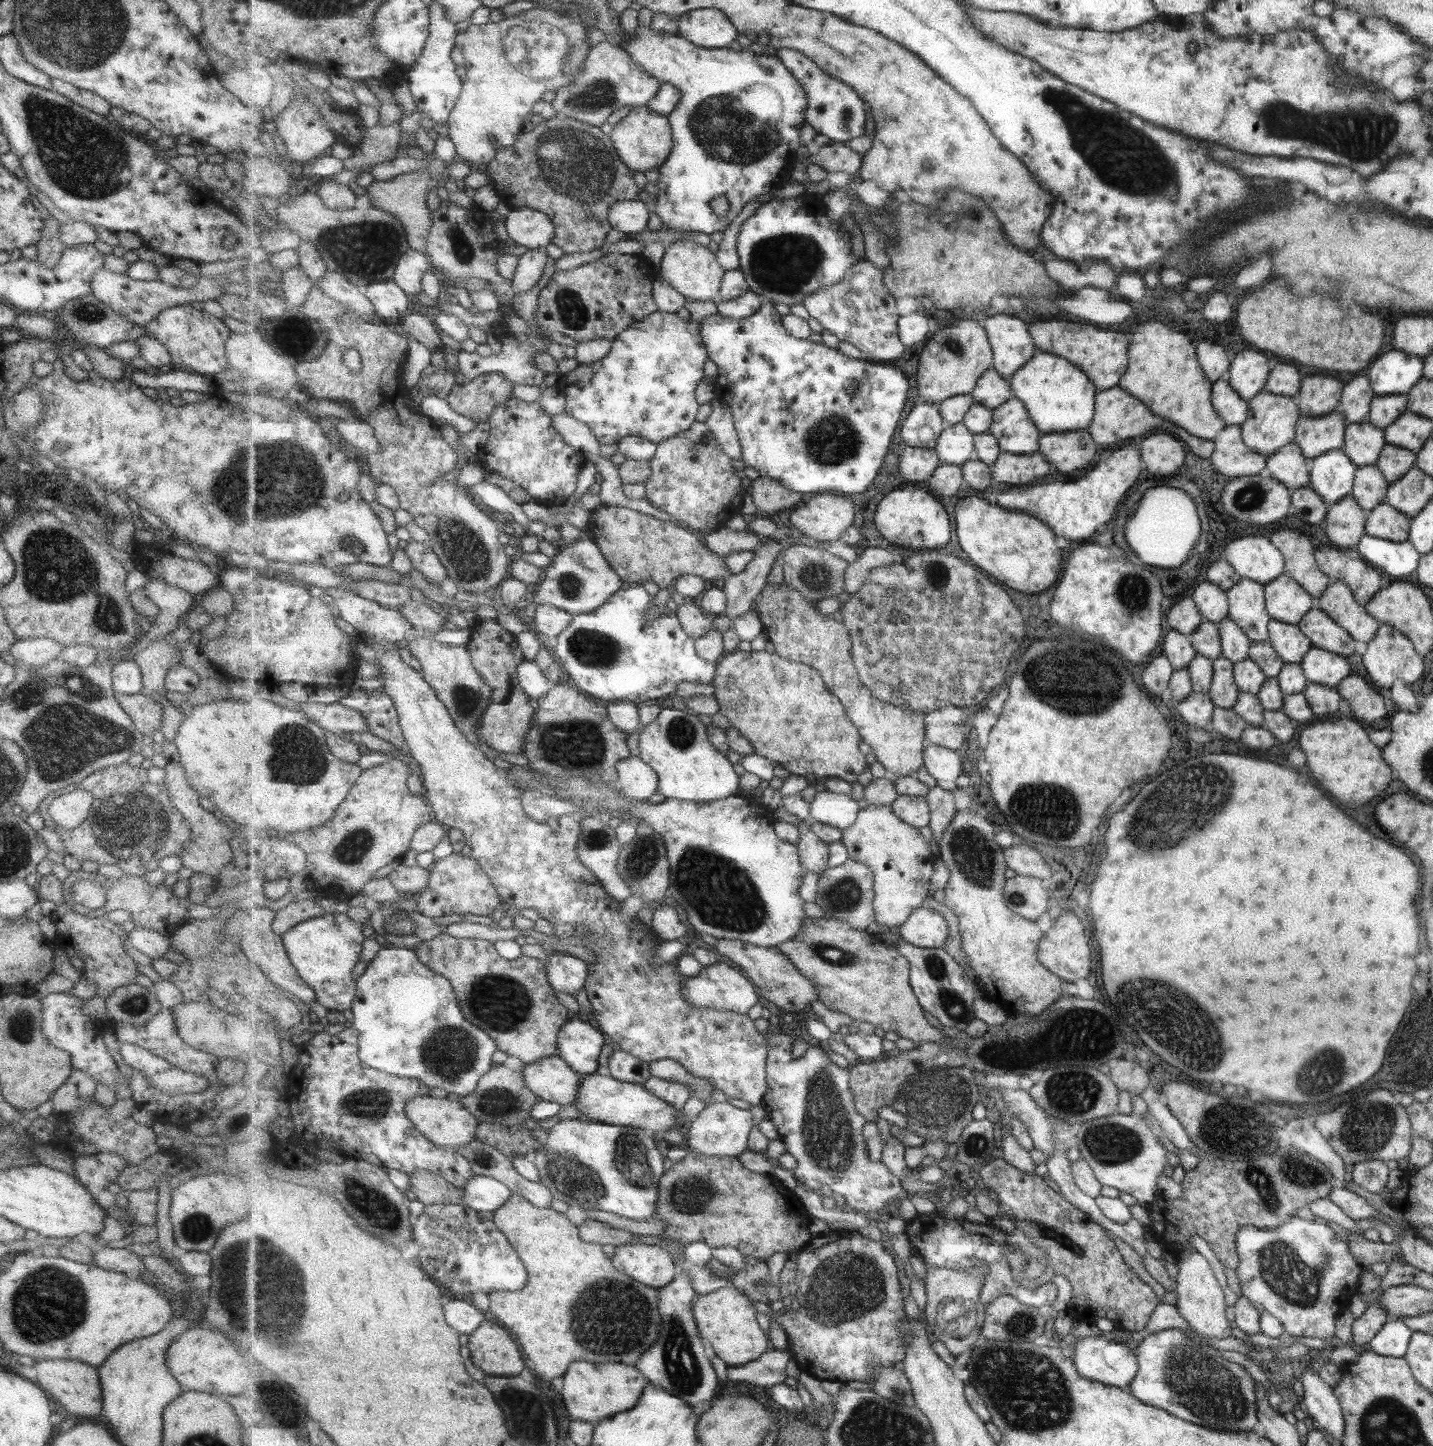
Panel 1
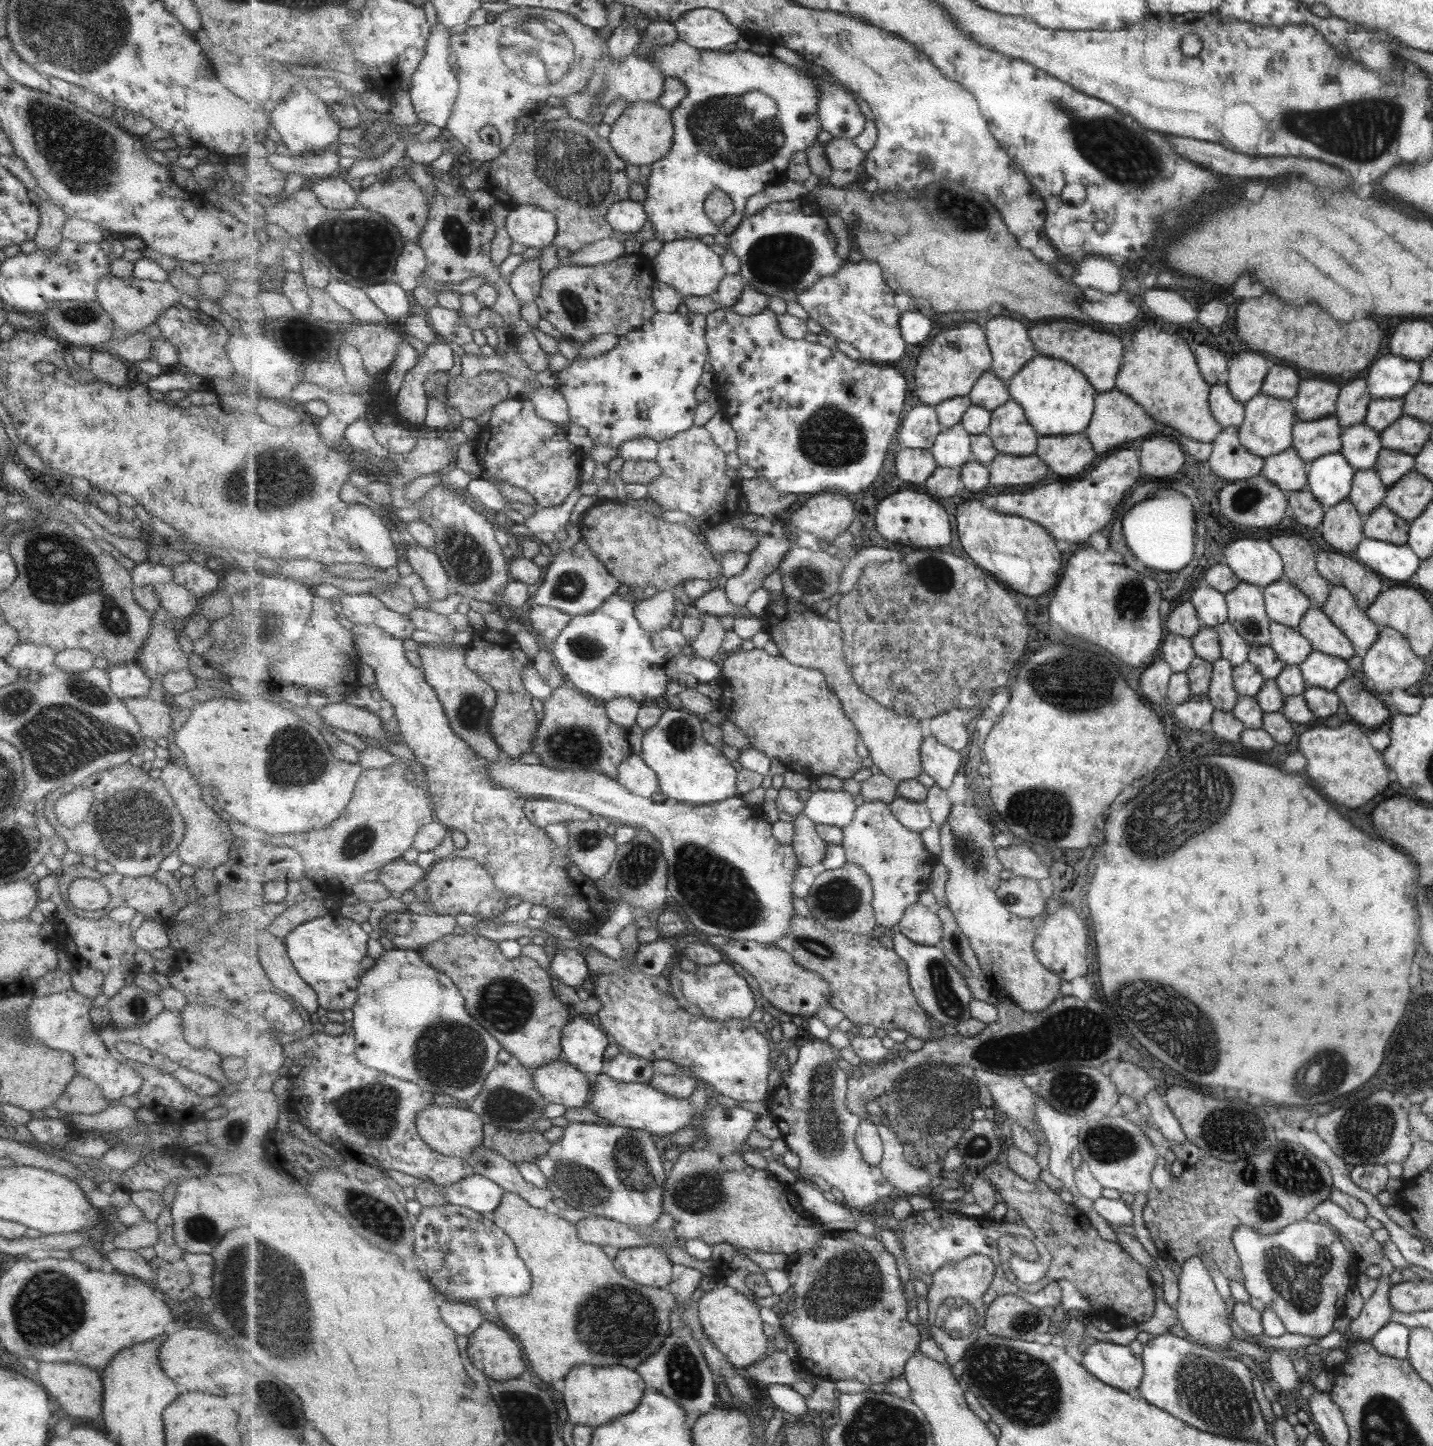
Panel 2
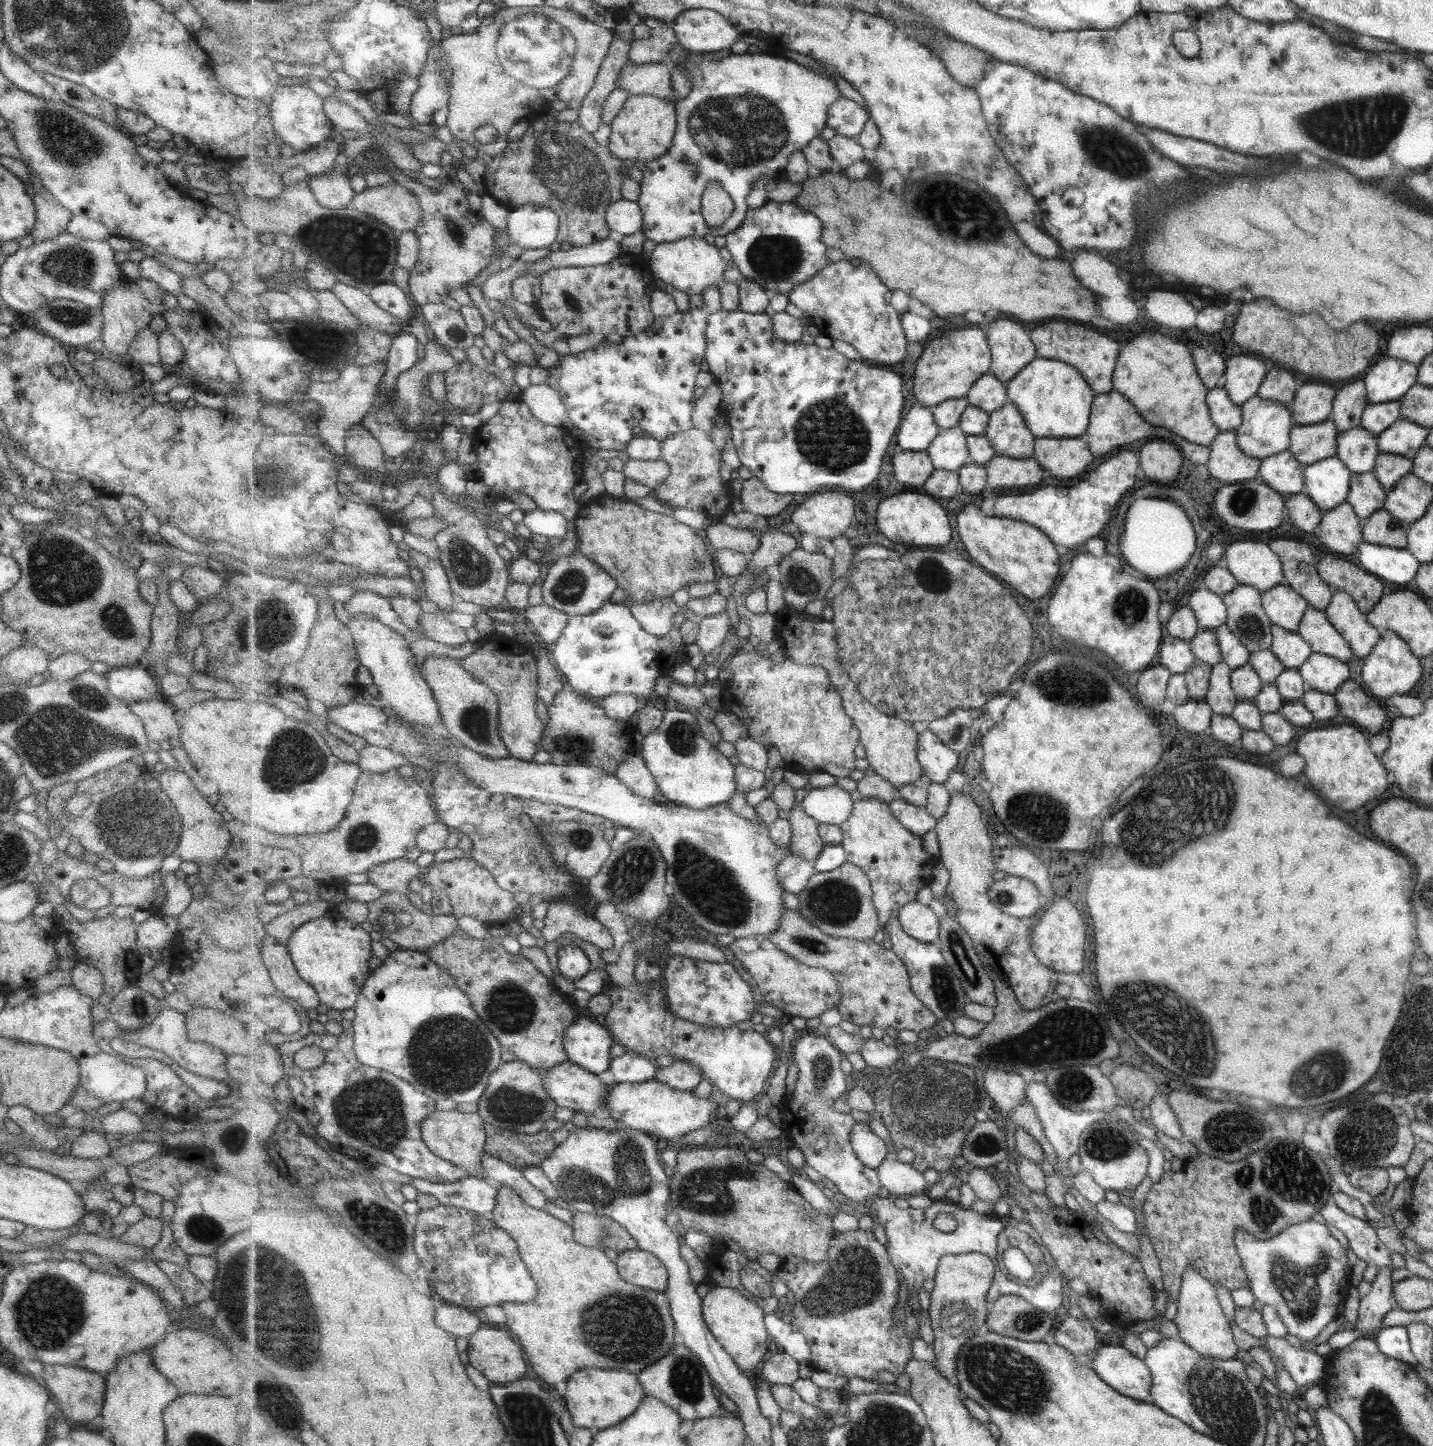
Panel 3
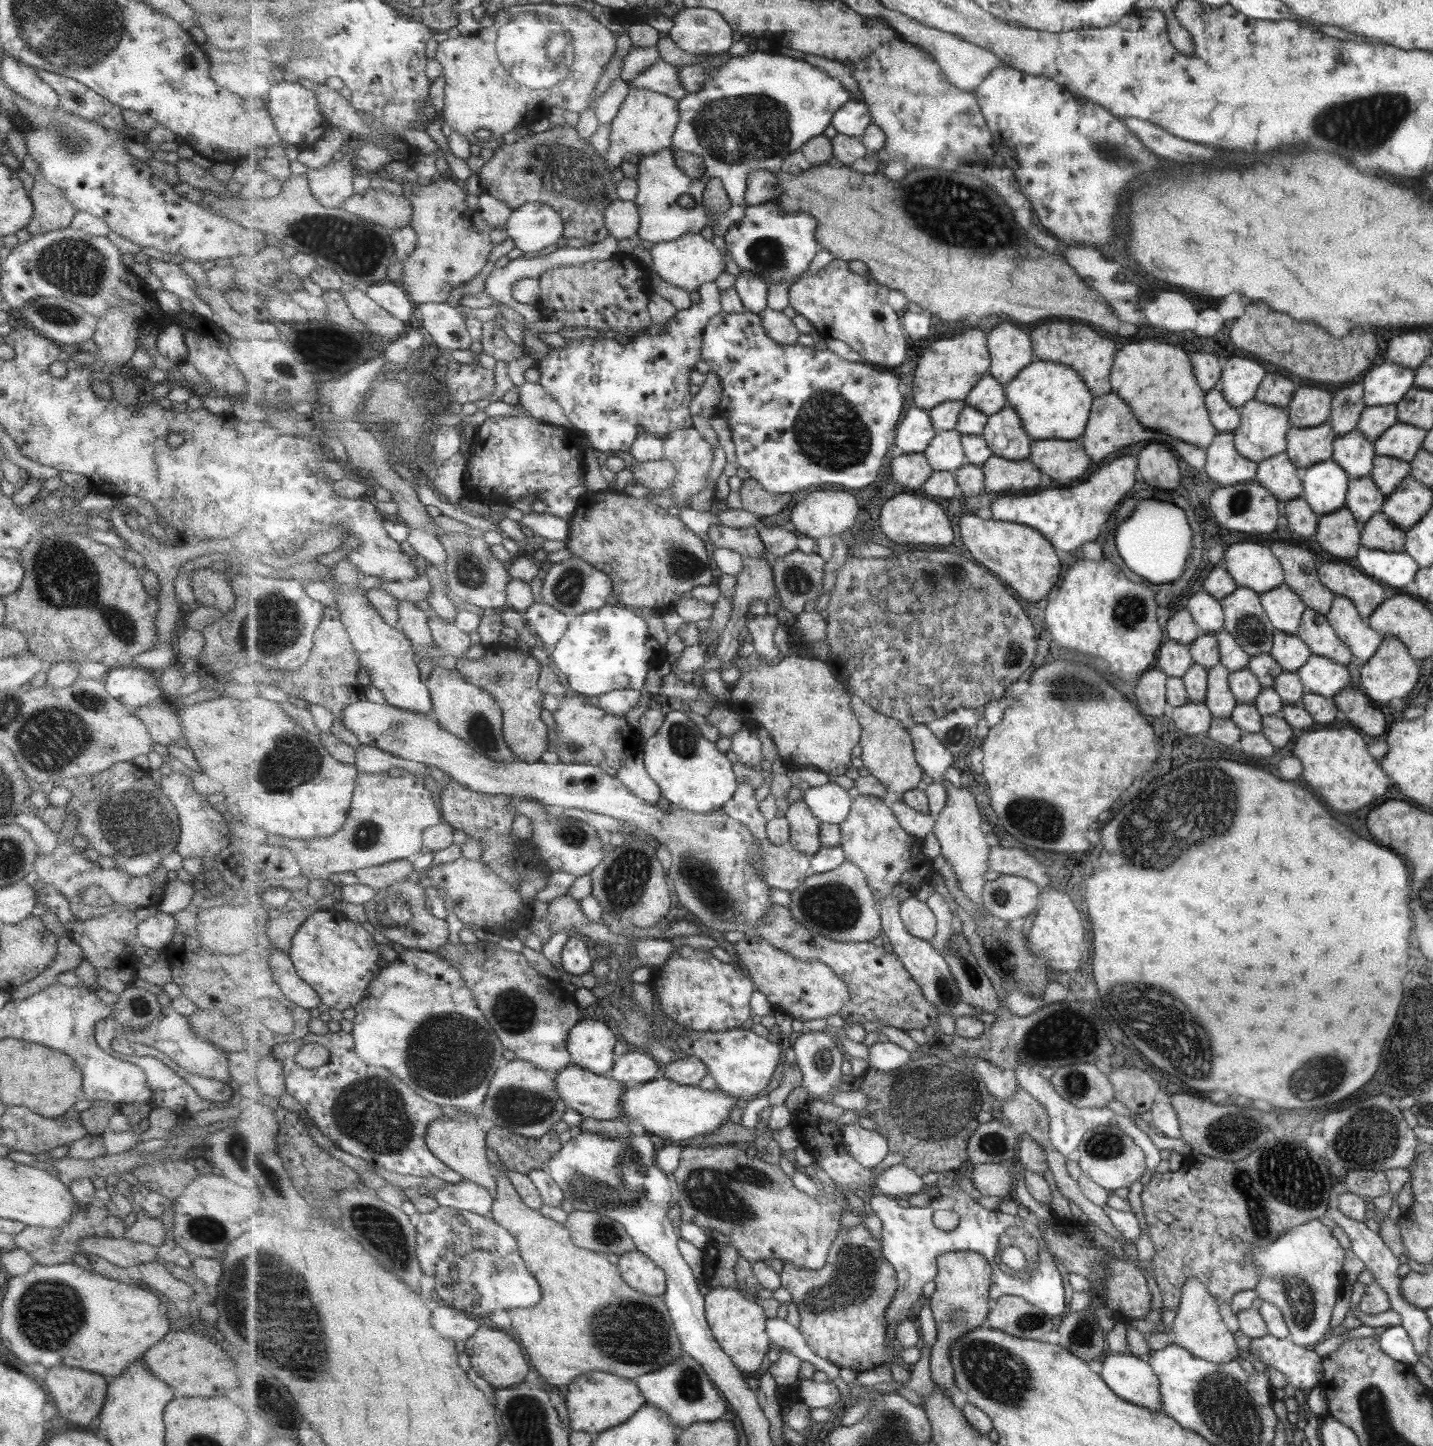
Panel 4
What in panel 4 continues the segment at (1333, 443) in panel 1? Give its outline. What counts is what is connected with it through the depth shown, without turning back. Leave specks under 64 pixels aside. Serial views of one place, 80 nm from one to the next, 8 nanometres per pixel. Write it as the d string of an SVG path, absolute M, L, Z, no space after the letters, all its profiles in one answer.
M1328 423L1309 428L1290 427L1286 434L1287 458L1301 470L1333 458L1333 442L1337 435Z

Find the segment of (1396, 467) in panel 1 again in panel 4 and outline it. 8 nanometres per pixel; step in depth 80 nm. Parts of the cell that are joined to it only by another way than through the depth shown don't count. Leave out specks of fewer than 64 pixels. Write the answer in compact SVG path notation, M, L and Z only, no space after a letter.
M1375 456L1370 470L1375 486L1386 496L1394 492L1403 478L1409 476L1410 463L1388 456Z

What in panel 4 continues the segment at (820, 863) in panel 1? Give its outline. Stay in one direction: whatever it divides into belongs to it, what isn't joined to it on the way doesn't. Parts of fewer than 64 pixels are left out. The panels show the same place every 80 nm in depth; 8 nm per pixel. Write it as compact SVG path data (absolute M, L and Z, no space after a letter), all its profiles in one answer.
M803 794L787 807L785 817L791 825L791 848L805 855L817 855L823 848L820 837L822 821L811 812Z

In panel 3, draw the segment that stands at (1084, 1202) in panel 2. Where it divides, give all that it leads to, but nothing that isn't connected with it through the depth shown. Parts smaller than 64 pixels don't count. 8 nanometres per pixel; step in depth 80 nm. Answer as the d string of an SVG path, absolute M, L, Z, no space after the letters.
M1030 1081L1027 1087L1028 1101L1035 1107L1037 1116L1043 1123L1046 1136L1051 1143L1055 1153L1053 1170L1064 1178L1072 1178L1072 1172L1068 1167L1068 1160L1078 1149L1078 1140L1081 1131L1089 1124L1098 1120L1110 1120L1108 1113L1101 1110L1073 1112L1071 1109L1063 1108L1053 1097L1046 1081Z

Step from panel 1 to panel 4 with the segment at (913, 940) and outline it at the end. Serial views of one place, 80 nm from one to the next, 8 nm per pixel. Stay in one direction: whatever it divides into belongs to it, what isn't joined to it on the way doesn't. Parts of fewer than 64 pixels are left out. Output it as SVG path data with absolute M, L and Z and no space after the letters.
M911 897L902 902L900 913L906 929L923 940L933 940L937 936L937 918L926 903Z

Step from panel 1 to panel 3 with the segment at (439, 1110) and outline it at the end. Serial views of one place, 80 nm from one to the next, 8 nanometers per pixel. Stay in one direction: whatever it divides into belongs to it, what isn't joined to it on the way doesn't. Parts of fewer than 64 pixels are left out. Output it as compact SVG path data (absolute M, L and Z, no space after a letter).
M456 1109L435 1111L428 1114L426 1120L422 1122L422 1139L436 1155L467 1169L471 1176L485 1180L487 1178L484 1178L484 1172L482 1172L481 1159L487 1152L487 1137L486 1122L478 1112L465 1113Z

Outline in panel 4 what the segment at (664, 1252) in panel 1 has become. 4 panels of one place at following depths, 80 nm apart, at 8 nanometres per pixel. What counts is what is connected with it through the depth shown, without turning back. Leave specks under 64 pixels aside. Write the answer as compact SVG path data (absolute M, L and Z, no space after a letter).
M639 1250L627 1252L620 1256L617 1265L623 1280L635 1289L653 1296L661 1296L667 1292L666 1271L643 1252Z

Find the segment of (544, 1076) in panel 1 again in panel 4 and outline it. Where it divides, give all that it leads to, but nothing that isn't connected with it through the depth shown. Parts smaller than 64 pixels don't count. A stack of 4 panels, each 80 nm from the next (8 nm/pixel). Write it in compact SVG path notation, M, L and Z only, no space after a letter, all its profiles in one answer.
M575 1063L560 1070L555 1075L555 1079L558 1093L562 1095L566 1105L578 1110L583 1117L597 1120L615 1120L615 1118L622 1120L622 1092L626 1089L626 1085L622 1082L585 1070Z

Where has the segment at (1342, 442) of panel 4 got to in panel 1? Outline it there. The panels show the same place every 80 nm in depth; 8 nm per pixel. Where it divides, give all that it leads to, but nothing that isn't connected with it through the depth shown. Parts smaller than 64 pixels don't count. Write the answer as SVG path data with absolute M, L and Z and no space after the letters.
M1367 419L1347 424L1342 450L1355 466L1375 465L1386 446L1384 428L1372 425Z

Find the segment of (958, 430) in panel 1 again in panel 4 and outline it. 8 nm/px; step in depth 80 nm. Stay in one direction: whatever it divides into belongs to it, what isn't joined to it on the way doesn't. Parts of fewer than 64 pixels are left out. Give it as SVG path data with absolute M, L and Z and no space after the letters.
M957 429L937 430L937 436L924 452L935 471L956 472L968 463L963 435Z

